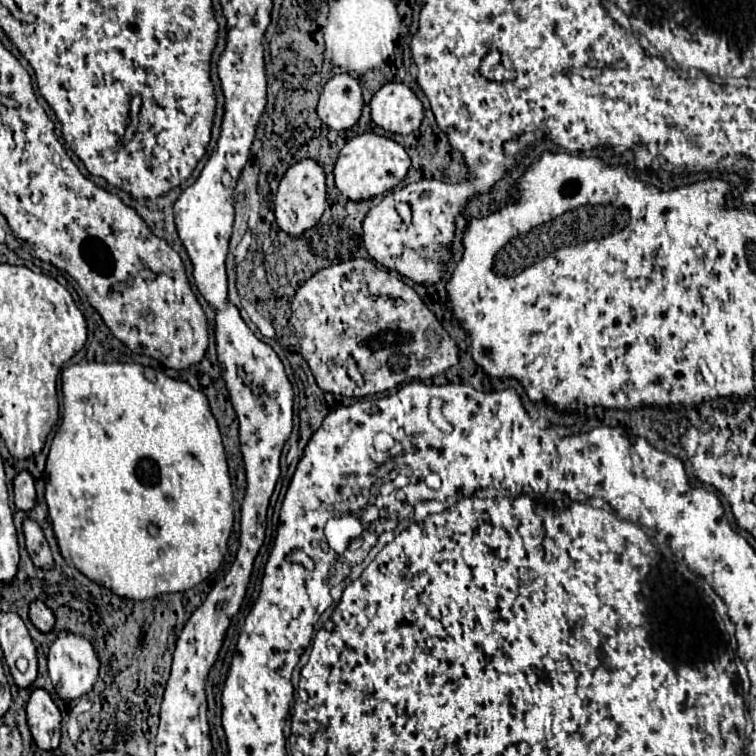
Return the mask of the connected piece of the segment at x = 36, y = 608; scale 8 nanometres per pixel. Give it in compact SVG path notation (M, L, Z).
M32 600L32 604L30 604L30 614L28 614L28 616L30 616L32 624L34 624L40 632L50 632L52 626L54 626L54 622L56 622L52 610L50 610L42 600Z

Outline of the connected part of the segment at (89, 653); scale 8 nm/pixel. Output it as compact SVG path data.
M68 630L58 632L58 636L52 642L50 652L48 652L48 674L50 674L50 680L56 688L56 692L62 698L78 698L78 696L90 692L98 678L98 666L100 666L100 662L98 662L96 650L90 644L90 640L86 640L80 634L68 632Z

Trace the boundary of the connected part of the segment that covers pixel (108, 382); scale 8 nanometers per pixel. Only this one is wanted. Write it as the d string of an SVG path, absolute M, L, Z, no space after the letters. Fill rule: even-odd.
M80 362L64 368L62 394L64 394L64 414L50 446L44 478L46 478L48 514L65 561L78 568L92 582L98 582L100 586L106 586L114 594L130 600L148 600L158 594L184 592L200 584L204 578L208 578L222 564L224 554L228 550L226 542L234 526L234 508L232 508L232 486L226 466L226 454L224 454L218 424L208 408L206 396L194 390L188 382L168 378L158 369L144 367L137 363L121 362Z

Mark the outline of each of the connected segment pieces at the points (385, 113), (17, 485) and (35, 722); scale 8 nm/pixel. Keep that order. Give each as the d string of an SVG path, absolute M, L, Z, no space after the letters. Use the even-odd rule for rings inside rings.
M402 82L384 84L370 102L372 120L380 128L398 134L410 134L420 128L424 106L418 96Z
M22 470L14 478L14 504L20 510L30 510L36 504L36 490L34 490L34 478L30 472Z
M34 688L26 706L28 726L34 742L42 750L54 750L60 744L62 714L44 688Z

